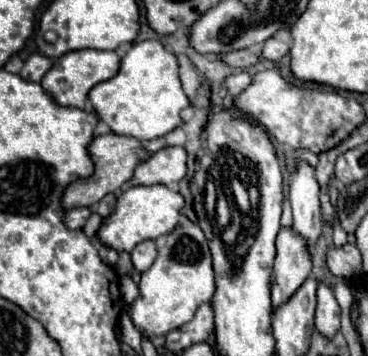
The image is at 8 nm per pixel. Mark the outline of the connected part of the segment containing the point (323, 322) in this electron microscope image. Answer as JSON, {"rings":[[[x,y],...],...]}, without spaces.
{"rings":[[[321,283],[317,289],[317,313],[315,313],[315,329],[327,337],[333,339],[339,331],[339,315],[341,309],[337,305],[337,299],[329,285]]]}

